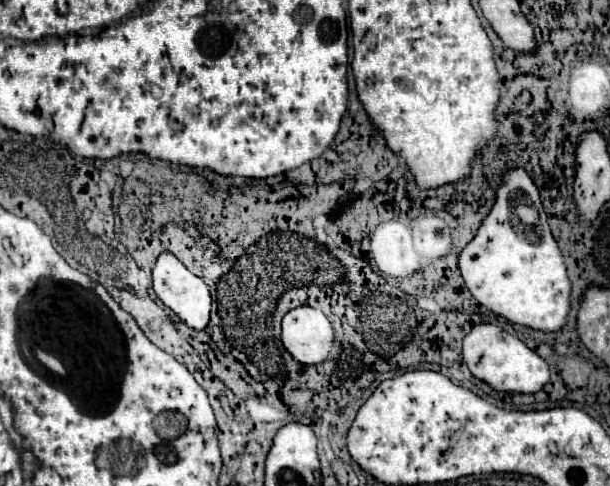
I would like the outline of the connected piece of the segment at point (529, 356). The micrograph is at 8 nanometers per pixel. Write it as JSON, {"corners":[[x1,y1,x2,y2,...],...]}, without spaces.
{"corners":[[478,323,472,327,472,331,464,337,462,357,472,375,486,381,496,391,536,393,550,379,548,363,536,351,526,347,526,343,520,341,516,335,510,335,494,323]]}

